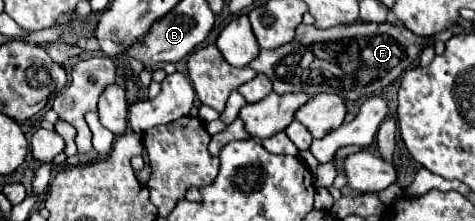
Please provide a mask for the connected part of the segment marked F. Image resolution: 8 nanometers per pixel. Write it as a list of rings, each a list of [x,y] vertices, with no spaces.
[[[351,23],[317,29],[315,25],[299,25],[293,41],[277,49],[261,49],[249,63],[257,73],[265,73],[277,95],[285,93],[335,93],[349,101],[359,101],[371,93],[381,91],[395,81],[403,71],[415,67],[421,51],[435,41],[449,41],[453,33],[441,31],[433,37],[411,33],[399,23]]]

